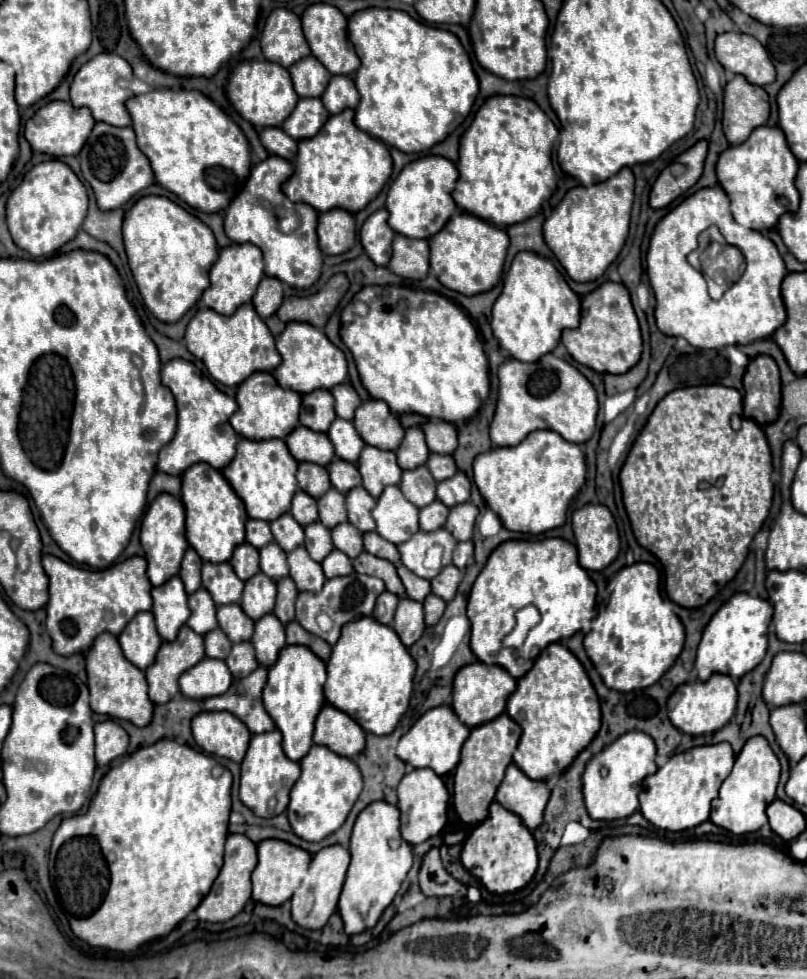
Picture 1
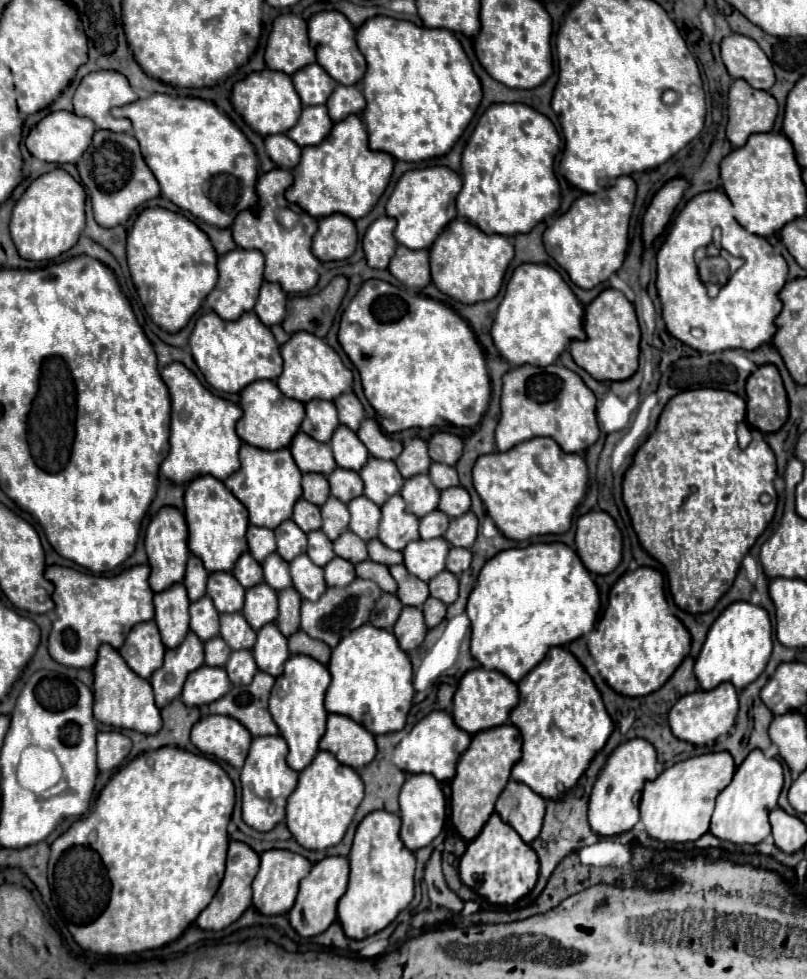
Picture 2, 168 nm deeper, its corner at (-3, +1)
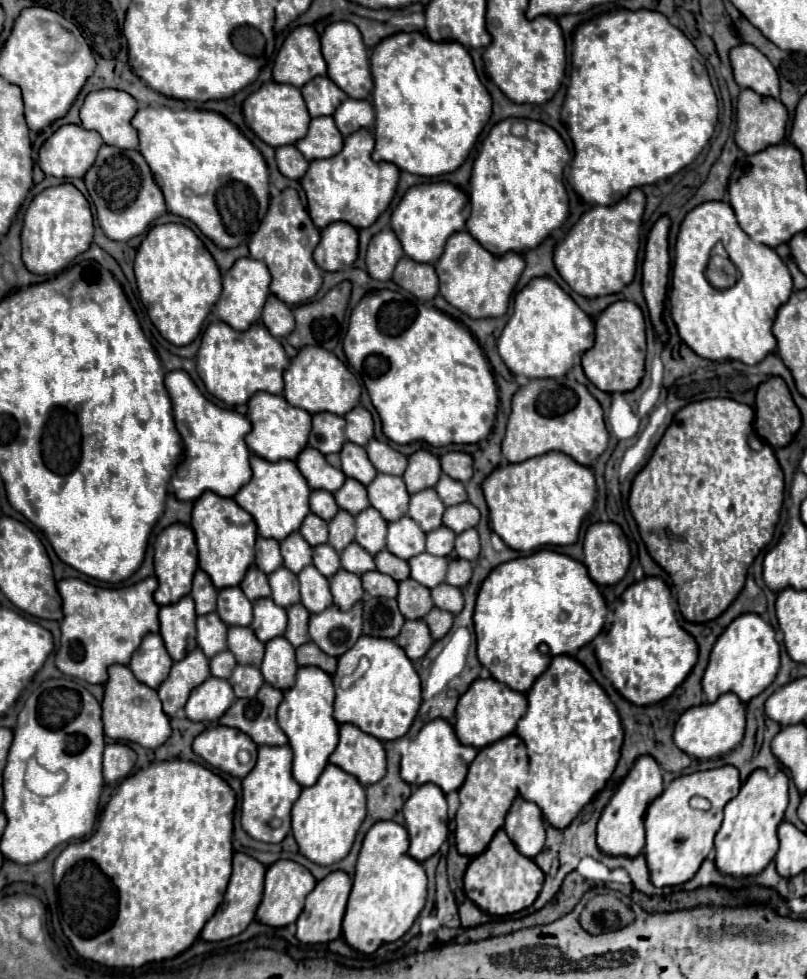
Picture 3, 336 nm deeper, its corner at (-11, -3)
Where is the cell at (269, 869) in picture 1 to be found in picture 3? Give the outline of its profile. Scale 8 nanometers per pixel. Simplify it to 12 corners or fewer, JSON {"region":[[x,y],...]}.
{"region":[[295,861],[267,867],[257,921],[295,923],[313,875]]}

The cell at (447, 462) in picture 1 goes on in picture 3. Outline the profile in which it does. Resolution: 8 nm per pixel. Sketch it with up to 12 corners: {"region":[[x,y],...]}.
{"region":[[441,475],[435,485],[441,501],[451,507],[467,501],[465,485]]}

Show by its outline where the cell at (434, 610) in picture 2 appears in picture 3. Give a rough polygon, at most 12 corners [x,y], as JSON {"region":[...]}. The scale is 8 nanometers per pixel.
{"region":[[433,607],[423,617],[433,639],[445,637],[453,625],[449,611]]}

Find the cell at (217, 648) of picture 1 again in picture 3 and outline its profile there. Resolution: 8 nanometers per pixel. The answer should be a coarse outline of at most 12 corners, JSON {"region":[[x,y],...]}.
{"region":[[231,651],[211,659],[211,675],[229,679],[237,661]]}

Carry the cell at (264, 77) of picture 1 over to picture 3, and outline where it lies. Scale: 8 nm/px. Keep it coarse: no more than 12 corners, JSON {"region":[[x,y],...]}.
{"region":[[263,83],[243,103],[253,133],[295,145],[311,117],[301,91]]}

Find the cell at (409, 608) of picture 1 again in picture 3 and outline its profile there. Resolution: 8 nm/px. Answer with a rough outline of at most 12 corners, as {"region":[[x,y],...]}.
{"region":[[423,619],[405,621],[395,641],[411,661],[433,645]]}

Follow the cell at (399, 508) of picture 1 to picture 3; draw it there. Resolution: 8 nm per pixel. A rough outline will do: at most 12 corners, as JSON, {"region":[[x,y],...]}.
{"region":[[411,517],[389,523],[387,549],[399,559],[425,551],[425,533]]}

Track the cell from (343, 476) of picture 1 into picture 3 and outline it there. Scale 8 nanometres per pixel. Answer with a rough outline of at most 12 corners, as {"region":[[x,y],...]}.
{"region":[[355,479],[335,493],[343,511],[357,515],[369,507],[367,489]]}

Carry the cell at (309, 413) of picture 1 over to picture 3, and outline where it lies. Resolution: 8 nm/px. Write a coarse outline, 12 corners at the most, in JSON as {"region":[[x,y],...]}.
{"region":[[313,415],[309,447],[339,453],[343,417]]}

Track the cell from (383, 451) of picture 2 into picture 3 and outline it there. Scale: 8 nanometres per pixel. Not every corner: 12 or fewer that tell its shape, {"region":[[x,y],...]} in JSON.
{"region":[[371,439],[369,461],[379,473],[405,473],[407,457]]}

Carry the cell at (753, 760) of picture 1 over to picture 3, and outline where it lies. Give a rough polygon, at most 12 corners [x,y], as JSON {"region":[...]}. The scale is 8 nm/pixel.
{"region":[[753,771],[727,803],[715,867],[759,875],[779,849],[787,775]]}

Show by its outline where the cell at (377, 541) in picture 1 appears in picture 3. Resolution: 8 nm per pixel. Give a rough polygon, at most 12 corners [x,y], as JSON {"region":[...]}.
{"region":[[389,551],[375,555],[377,571],[403,581],[409,577],[407,561]]}

